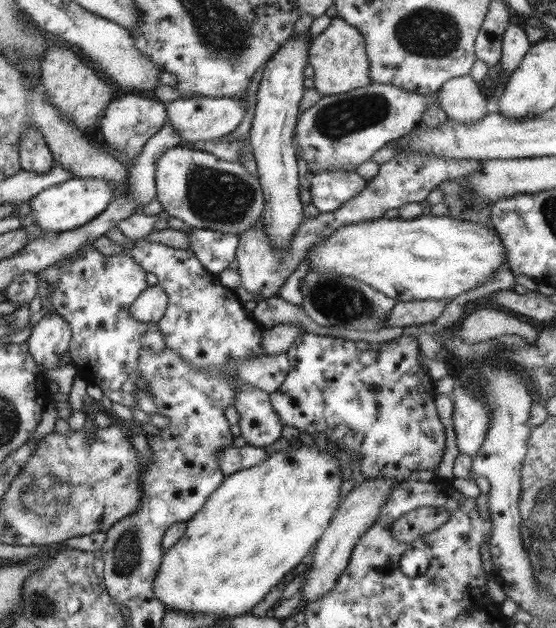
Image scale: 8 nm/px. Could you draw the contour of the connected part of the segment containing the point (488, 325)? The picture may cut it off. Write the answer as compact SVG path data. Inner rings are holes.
M476 304L474 314L470 314L460 324L462 344L476 344L476 342L486 342L486 340L504 340L506 336L518 336L528 346L532 346L536 340L536 330L528 322L518 322L516 318L510 318L496 308L484 308L478 304Z

